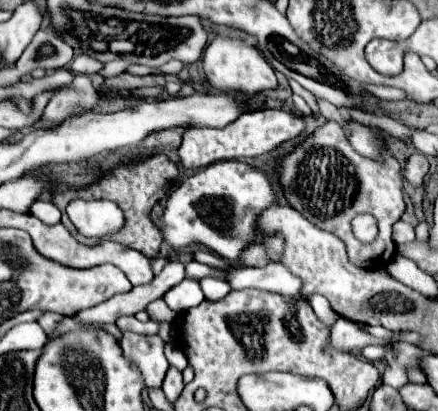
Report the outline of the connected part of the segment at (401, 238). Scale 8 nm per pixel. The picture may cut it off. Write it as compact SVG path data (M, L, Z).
M398 221L394 225L394 233L392 233L392 239L396 245L400 243L406 243L406 241L412 241L414 239L414 227L410 223L404 223L404 221Z

